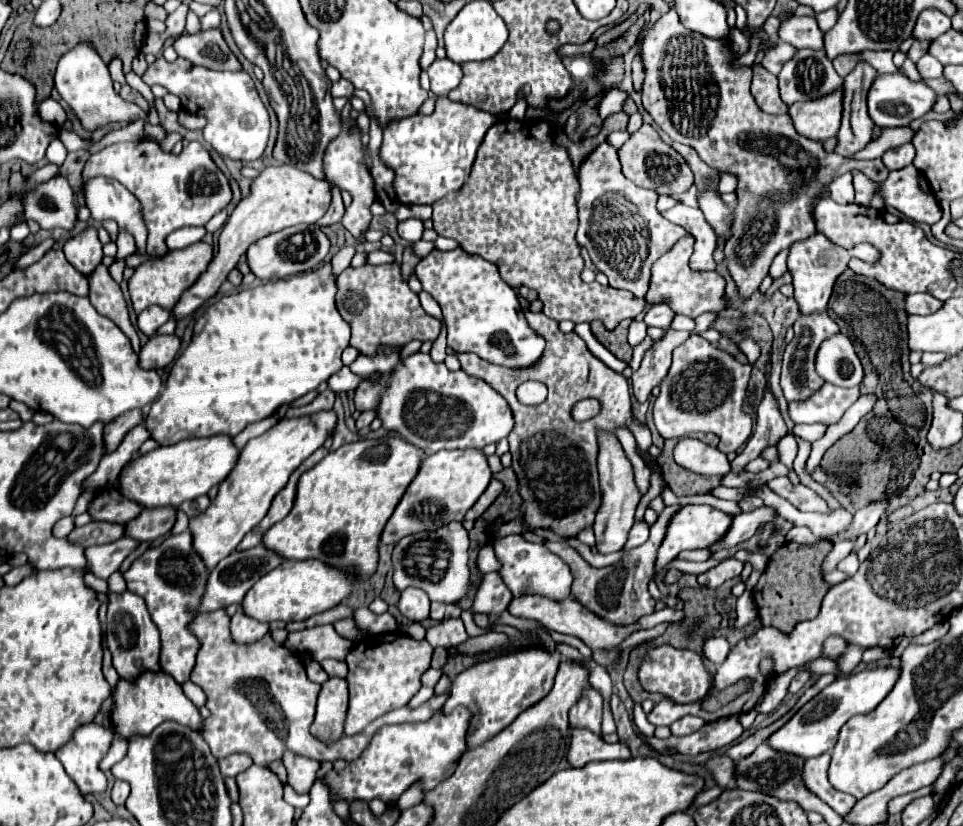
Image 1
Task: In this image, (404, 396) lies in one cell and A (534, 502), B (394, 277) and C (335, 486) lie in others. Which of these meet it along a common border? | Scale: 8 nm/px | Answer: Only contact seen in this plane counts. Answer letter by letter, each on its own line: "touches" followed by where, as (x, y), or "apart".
A: touches (497, 393)
B: touches (378, 350)
C: touches (409, 442)

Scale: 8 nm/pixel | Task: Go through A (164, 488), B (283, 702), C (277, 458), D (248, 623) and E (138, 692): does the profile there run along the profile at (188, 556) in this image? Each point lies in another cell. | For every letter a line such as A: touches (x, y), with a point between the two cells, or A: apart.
A: apart
B: touches (200, 645)
C: touches (197, 551)
D: apart
E: touches (171, 677)

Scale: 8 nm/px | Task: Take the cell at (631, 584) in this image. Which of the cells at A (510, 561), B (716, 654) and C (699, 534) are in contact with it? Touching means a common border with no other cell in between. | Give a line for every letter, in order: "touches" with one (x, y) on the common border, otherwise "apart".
A: touches (563, 561)
B: apart
C: touches (663, 540)

